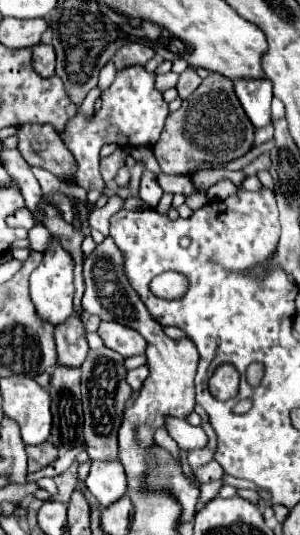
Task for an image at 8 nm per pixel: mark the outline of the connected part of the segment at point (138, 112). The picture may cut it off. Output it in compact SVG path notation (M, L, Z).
M125 67L125 71L117 71L115 81L101 93L101 109L95 109L91 117L85 117L83 113L77 113L67 125L63 135L65 147L73 153L77 161L77 171L71 175L71 183L77 187L83 187L85 191L97 189L103 191L103 177L99 173L99 149L107 143L115 143L119 147L153 147L161 135L165 117L169 115L169 103L163 99L163 93L155 85L155 73L149 73L145 67Z

